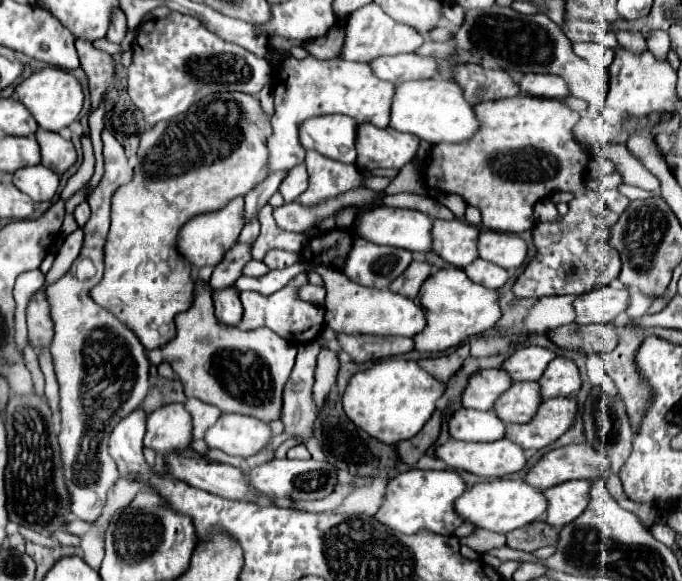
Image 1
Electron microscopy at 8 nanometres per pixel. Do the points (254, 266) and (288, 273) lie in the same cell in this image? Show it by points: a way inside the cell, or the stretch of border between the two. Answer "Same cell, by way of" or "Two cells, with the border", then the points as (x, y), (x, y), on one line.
Two cells, with the border (242, 275), (254, 278), (263, 277), (263, 275), (266, 275), (271, 270)

